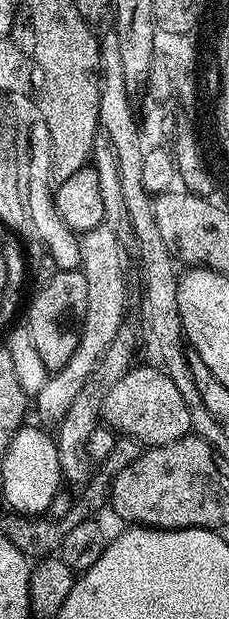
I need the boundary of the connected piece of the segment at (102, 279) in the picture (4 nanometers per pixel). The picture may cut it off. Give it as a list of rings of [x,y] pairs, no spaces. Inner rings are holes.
[[[102,224],[95,229],[82,233],[81,239],[81,271],[87,280],[87,316],[81,325],[81,338],[76,346],[75,352],[62,369],[54,371],[50,378],[35,396],[37,410],[45,420],[62,420],[75,397],[84,391],[84,384],[88,380],[91,372],[95,372],[98,363],[107,347],[116,338],[118,330],[125,324],[125,310],[127,308],[127,248],[117,238],[117,234],[108,226]]]

